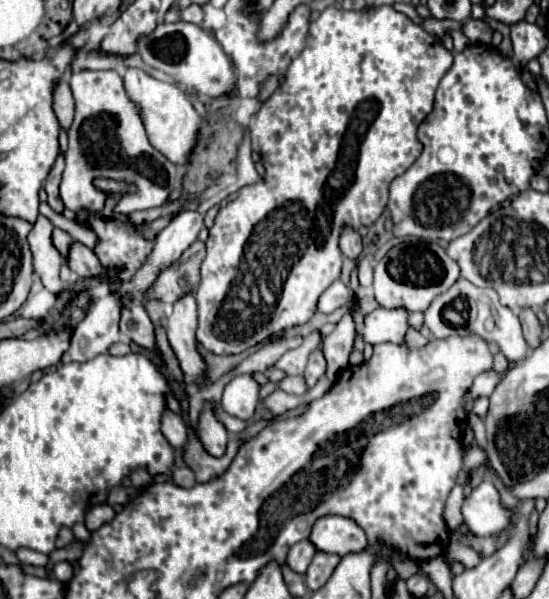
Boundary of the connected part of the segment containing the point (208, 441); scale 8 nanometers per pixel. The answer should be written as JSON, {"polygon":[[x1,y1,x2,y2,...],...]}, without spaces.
{"polygon":[[213,401,203,403,203,409,201,409,199,421,197,421,197,429,199,429,199,439,201,439,203,447,207,449,207,453,211,453,213,457,221,457,227,449,227,429,215,417,213,409,215,409]]}

